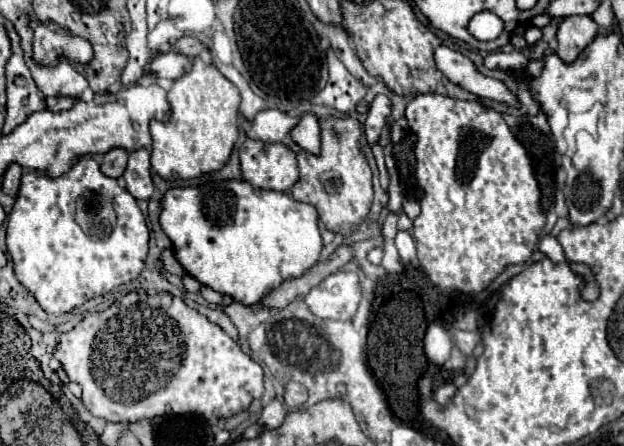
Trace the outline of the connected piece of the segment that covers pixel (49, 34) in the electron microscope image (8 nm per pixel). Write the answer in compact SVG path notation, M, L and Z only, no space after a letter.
M33 22L33 30L33 56L41 64L57 64L57 60L63 56L85 64L93 56L89 42L63 32L51 22Z

